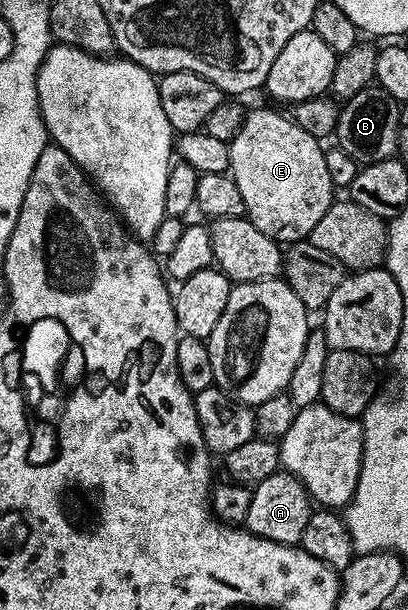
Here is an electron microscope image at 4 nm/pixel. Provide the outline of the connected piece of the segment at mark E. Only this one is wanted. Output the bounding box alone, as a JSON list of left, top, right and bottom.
[229,109,337,245]

